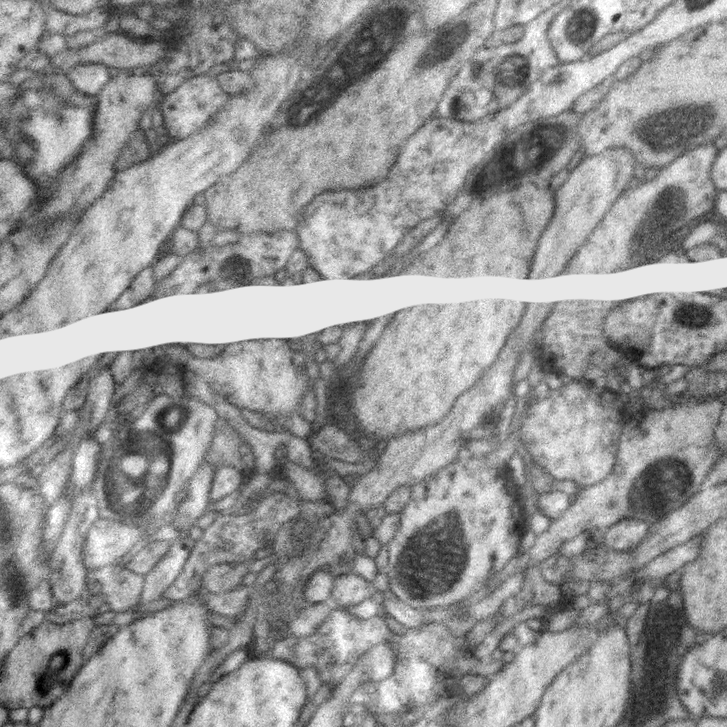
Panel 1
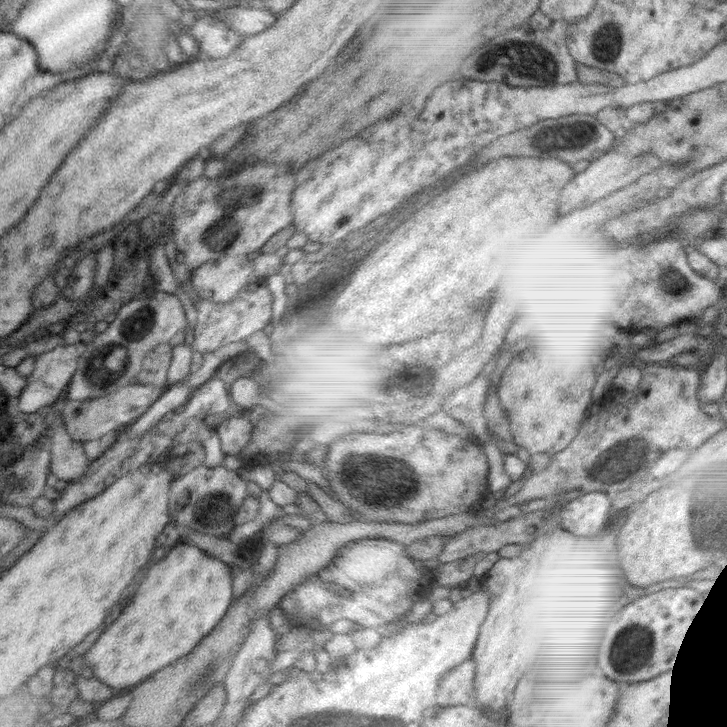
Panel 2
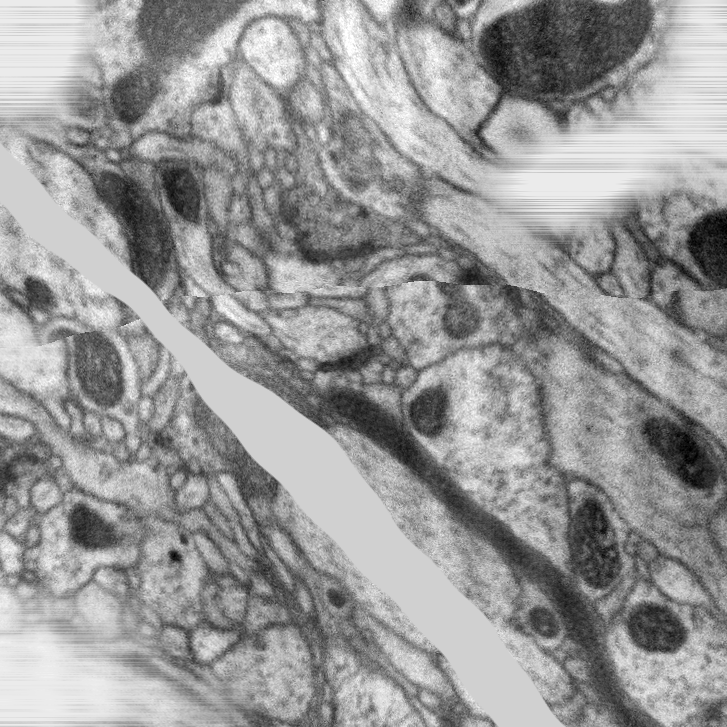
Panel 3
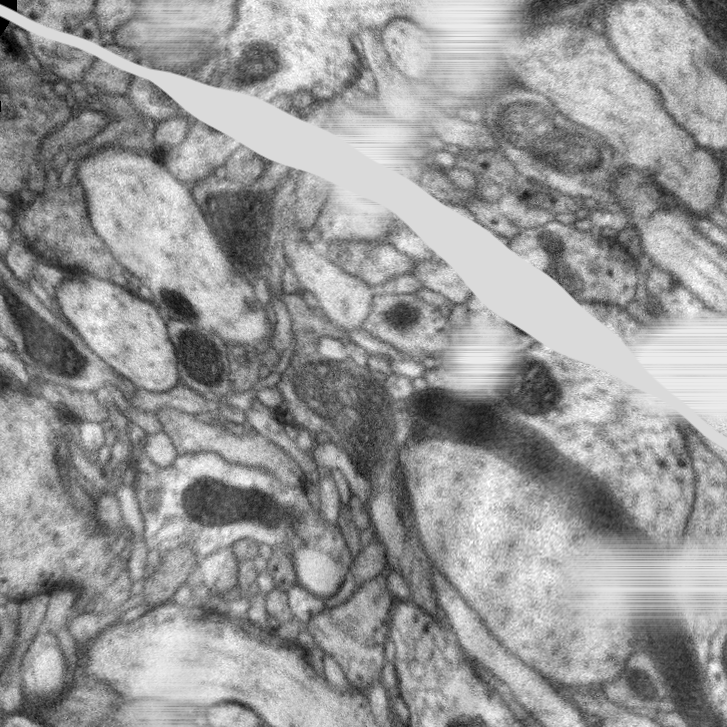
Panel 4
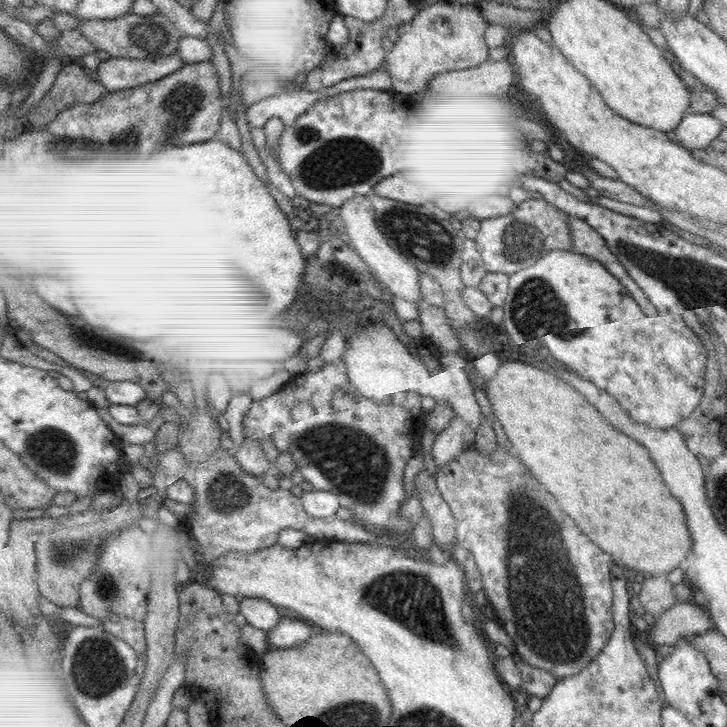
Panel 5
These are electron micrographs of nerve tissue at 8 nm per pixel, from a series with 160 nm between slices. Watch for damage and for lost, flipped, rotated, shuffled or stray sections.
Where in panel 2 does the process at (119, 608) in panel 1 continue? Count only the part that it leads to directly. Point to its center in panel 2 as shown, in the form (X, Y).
(68, 460)

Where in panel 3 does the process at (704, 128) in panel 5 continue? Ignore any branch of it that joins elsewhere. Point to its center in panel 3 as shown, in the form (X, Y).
(591, 247)

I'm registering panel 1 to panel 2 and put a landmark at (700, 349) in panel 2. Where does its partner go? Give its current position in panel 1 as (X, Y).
(722, 368)

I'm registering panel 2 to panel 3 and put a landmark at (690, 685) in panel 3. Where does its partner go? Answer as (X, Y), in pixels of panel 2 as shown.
(662, 17)

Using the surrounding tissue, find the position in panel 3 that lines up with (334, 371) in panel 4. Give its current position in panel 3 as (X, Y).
(255, 369)

